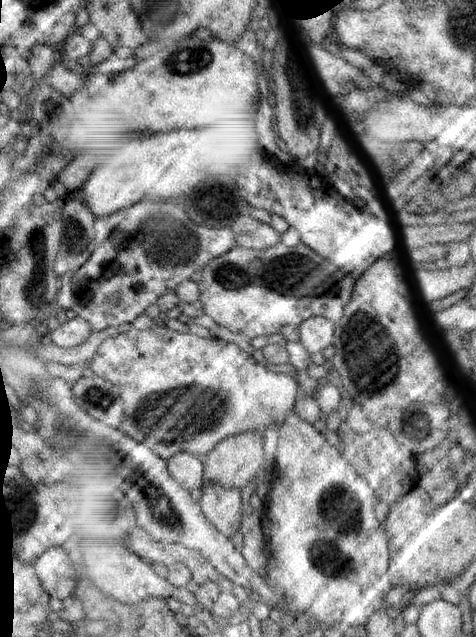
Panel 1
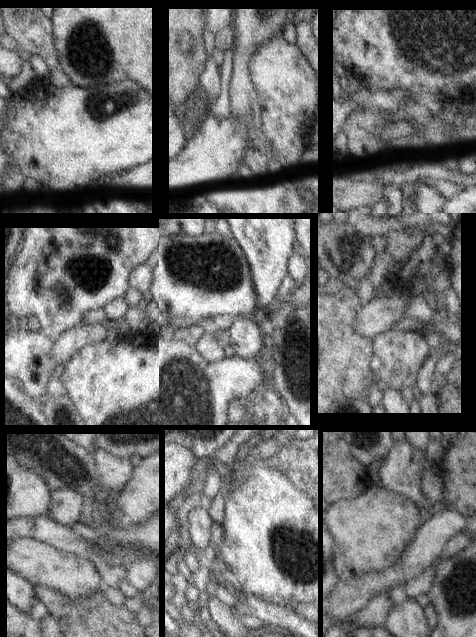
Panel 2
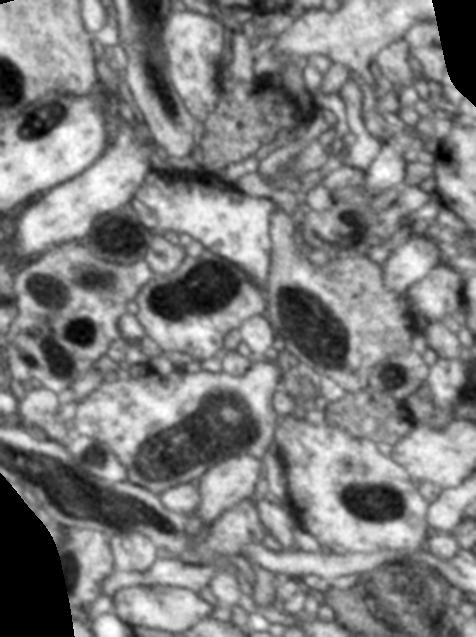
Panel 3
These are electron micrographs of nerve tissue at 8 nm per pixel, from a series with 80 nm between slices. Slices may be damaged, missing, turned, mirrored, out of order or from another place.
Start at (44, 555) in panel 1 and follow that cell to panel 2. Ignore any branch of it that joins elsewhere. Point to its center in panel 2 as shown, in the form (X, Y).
(12, 586)

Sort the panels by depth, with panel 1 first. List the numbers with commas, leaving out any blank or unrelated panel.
1, 3, 2

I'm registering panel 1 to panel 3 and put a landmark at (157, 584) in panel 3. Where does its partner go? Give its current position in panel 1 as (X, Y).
(124, 549)

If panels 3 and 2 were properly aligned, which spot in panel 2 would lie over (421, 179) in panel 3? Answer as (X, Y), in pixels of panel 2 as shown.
(436, 227)

